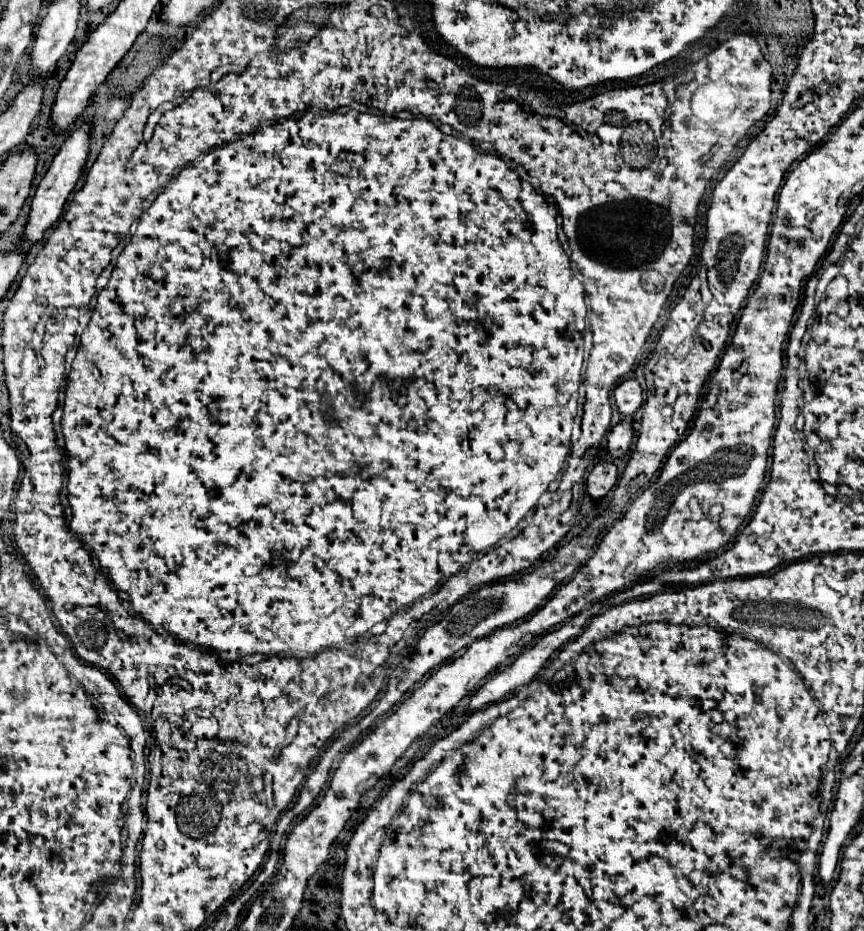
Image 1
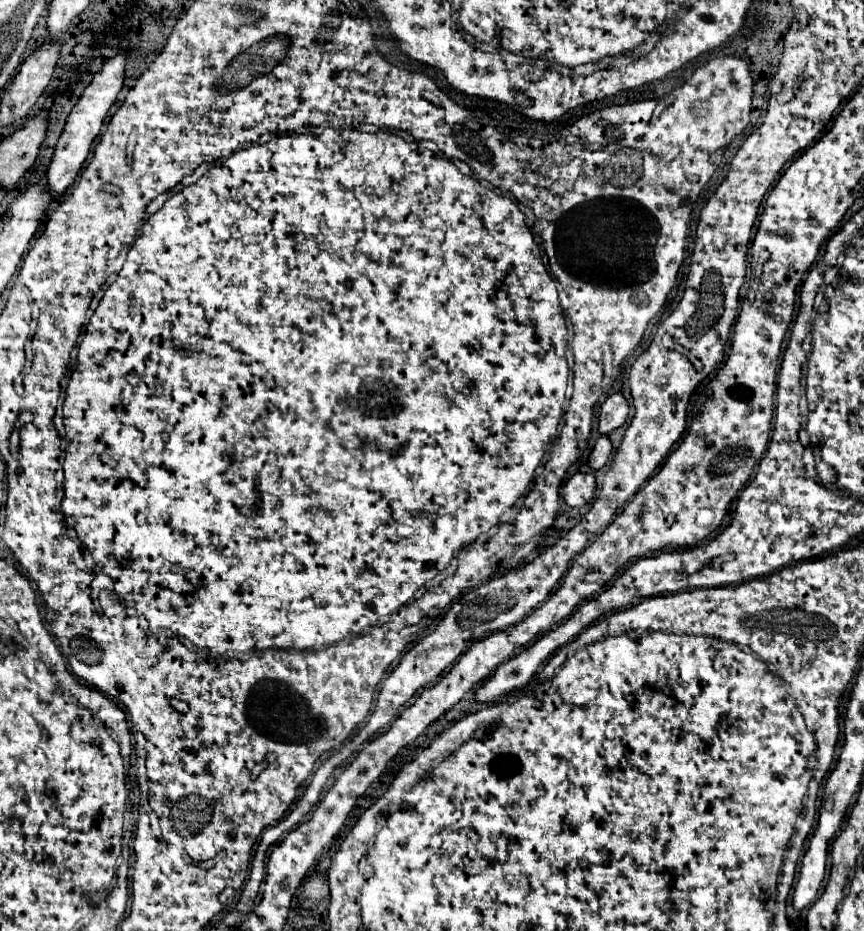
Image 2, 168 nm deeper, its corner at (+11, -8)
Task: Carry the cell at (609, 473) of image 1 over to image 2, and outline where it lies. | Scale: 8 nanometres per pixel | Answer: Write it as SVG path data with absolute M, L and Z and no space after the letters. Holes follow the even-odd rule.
M577 473L563 485L563 499L569 507L585 507L593 501L597 483L591 473Z

